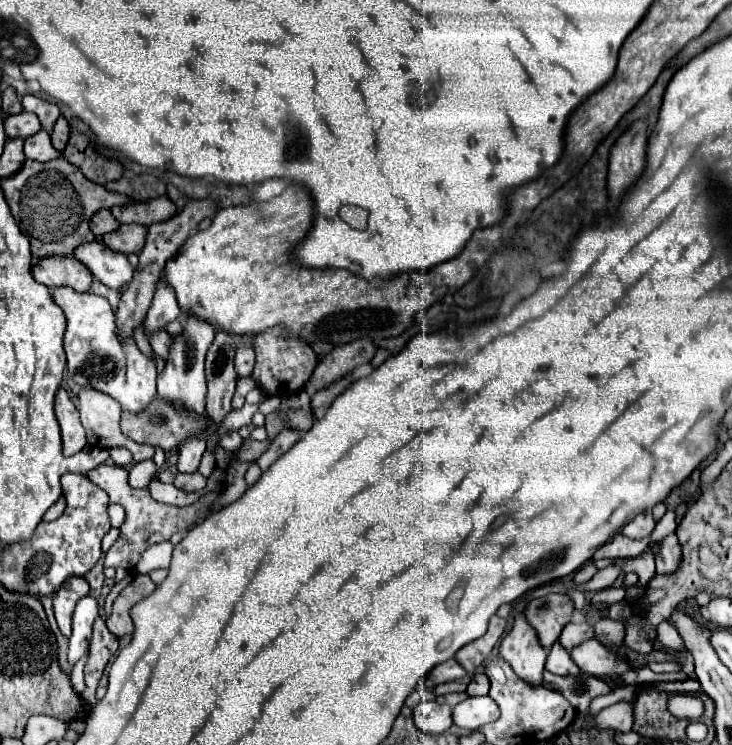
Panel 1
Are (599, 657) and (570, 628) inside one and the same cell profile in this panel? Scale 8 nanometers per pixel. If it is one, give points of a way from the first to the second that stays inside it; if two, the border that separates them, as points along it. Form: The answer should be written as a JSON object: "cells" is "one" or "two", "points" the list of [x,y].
{"cells":"two","points":[[569,651],[571,651],[573,647],[580,645],[583,641],[587,641],[587,639],[592,639],[594,636]]}

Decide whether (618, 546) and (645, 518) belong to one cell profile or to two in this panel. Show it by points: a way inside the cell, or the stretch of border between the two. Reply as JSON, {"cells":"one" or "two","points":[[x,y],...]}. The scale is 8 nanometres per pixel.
{"cells":"two","points":[[620,532],[624,536],[630,537],[631,539],[643,538]]}

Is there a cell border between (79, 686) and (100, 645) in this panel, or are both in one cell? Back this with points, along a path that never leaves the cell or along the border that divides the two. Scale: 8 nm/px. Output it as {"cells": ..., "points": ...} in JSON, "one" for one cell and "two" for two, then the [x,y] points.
{"cells":"two","points":[[80,695],[85,691],[85,687],[87,687],[85,685],[85,665],[87,664],[87,657],[89,657],[88,653]]}

